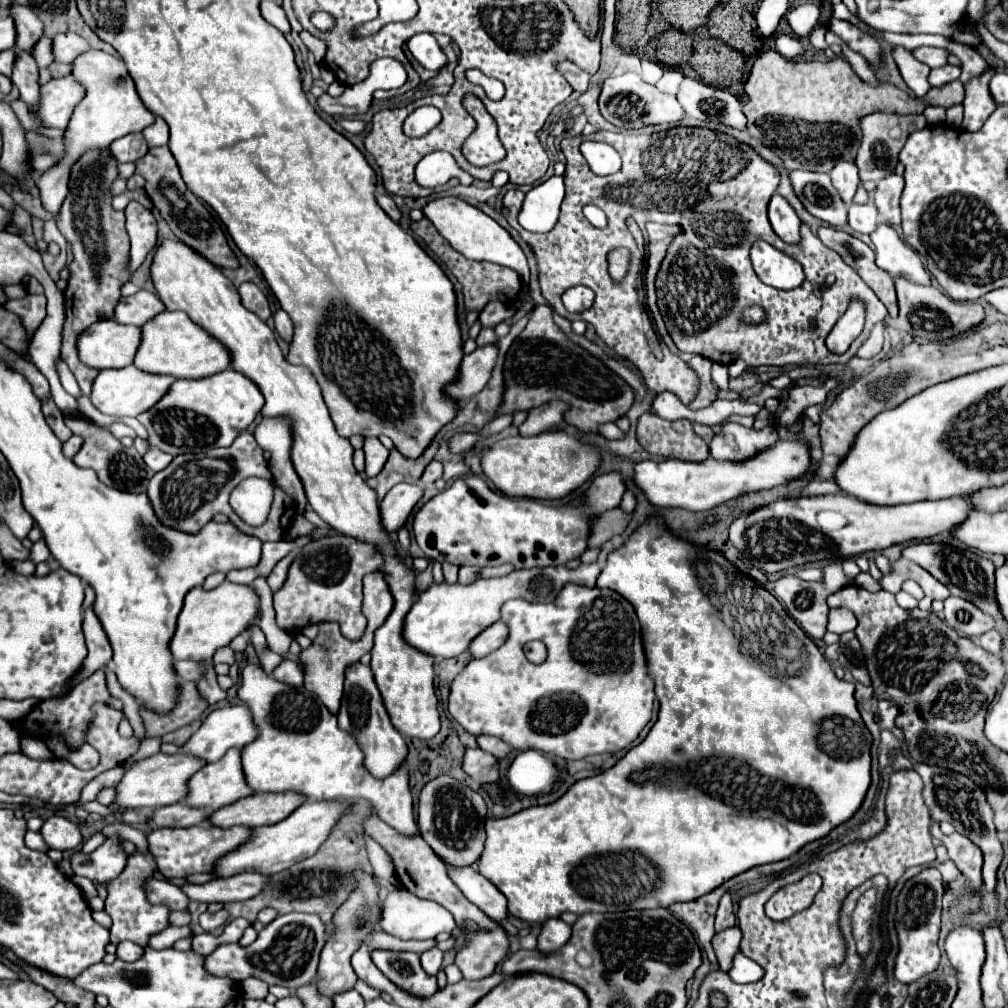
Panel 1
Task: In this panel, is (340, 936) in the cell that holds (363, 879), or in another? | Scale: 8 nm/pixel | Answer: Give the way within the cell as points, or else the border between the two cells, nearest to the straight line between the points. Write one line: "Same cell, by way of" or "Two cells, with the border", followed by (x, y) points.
Same cell, by way of (352, 910)

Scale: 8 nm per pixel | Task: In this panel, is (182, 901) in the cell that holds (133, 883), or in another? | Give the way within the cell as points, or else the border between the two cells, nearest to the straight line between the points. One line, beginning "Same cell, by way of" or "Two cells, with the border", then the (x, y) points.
Two cells, with the border (153, 876), (144, 882), (145, 895), (151, 905), (166, 905), (170, 912)

